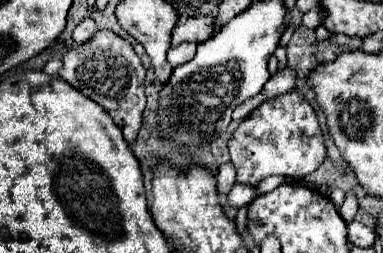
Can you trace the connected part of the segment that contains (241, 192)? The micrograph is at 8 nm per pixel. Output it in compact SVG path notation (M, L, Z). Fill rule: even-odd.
M235 184L231 188L231 192L227 194L227 202L233 206L233 208L243 208L247 206L253 198L255 198L255 188L253 186L245 186L245 184Z

